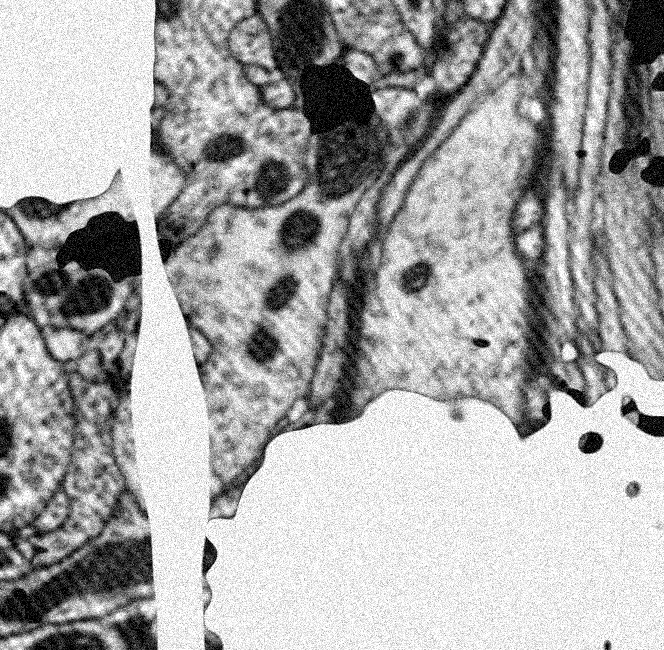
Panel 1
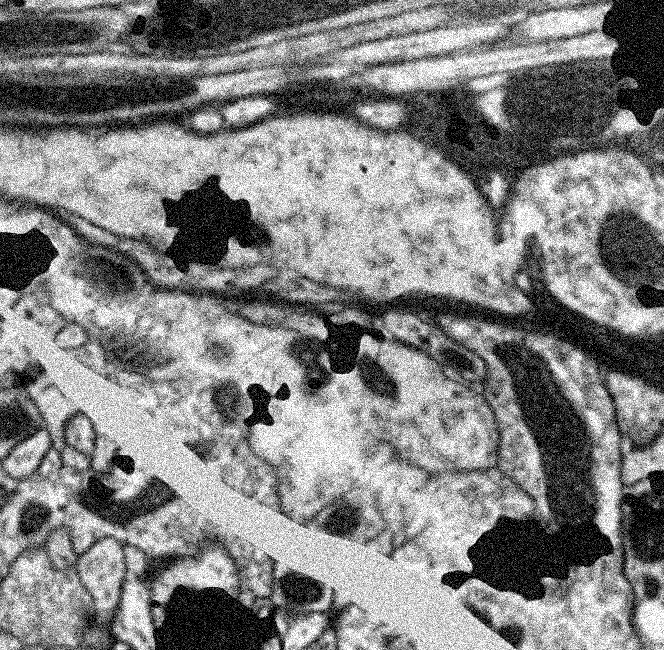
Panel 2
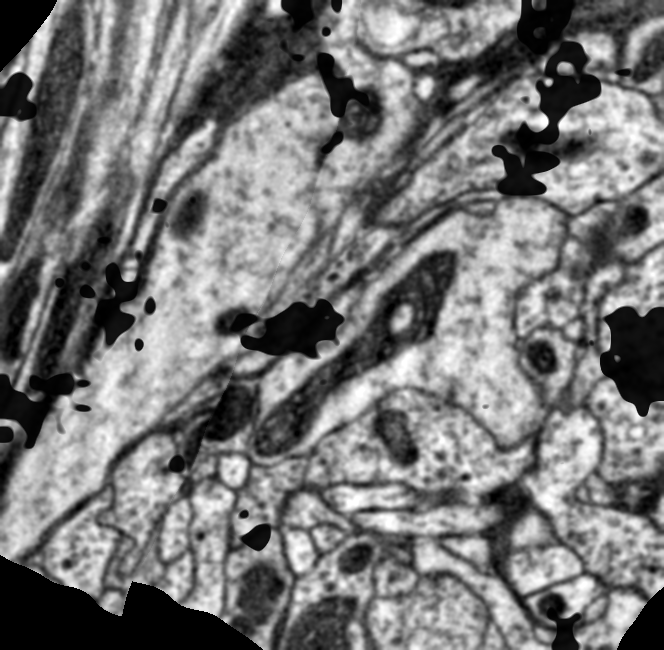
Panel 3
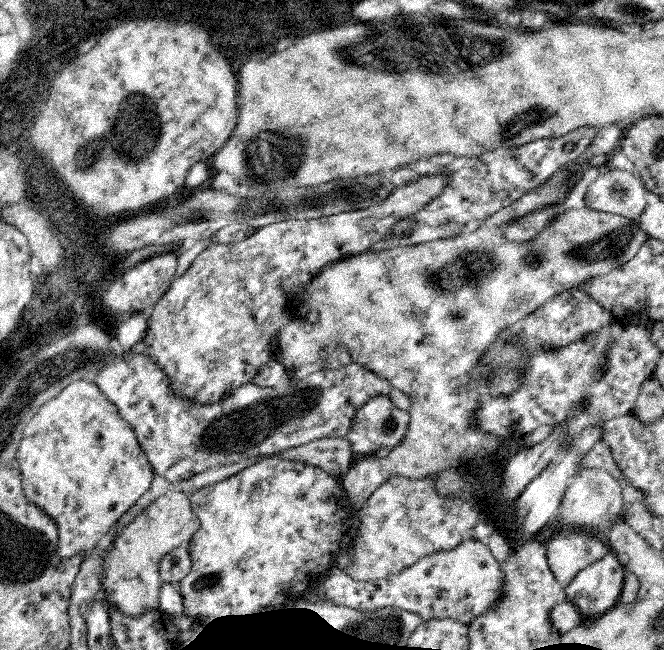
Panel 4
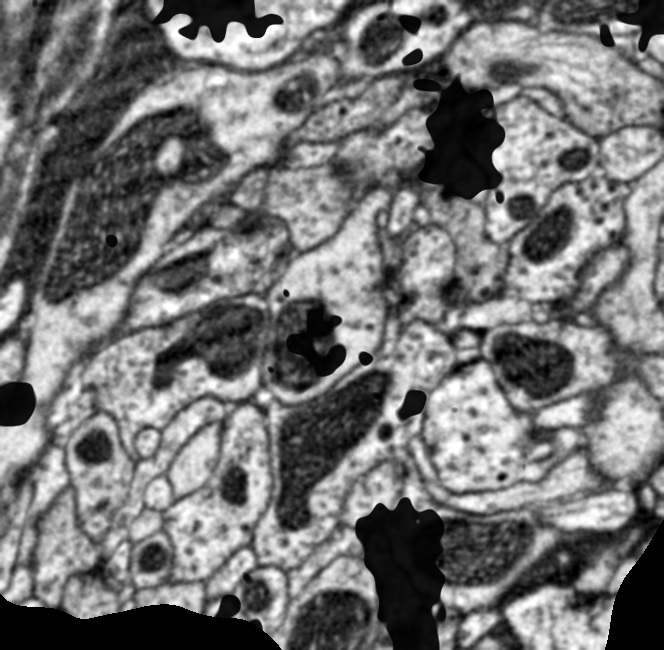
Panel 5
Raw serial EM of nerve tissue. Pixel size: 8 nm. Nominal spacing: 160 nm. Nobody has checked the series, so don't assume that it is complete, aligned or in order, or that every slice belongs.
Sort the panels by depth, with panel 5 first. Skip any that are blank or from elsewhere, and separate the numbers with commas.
5, 4, 3, 2, 1

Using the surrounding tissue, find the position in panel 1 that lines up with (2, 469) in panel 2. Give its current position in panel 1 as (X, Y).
(255, 24)

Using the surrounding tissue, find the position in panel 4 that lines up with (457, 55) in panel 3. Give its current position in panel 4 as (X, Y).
(190, 195)

